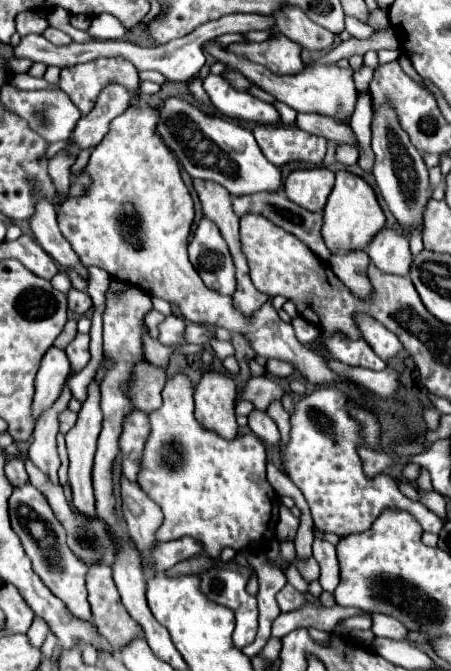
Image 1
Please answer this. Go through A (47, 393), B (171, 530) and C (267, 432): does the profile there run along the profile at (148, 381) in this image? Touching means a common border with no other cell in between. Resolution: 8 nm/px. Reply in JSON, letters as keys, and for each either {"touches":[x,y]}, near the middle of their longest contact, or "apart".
{"A":"apart","B":{"touches":[161,397]},"C":"apart"}

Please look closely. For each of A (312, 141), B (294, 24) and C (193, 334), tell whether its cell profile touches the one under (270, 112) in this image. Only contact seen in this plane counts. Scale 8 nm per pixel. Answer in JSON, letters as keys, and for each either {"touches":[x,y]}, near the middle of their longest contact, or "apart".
{"A":{"touches":[267,123]},"B":"apart","C":"apart"}

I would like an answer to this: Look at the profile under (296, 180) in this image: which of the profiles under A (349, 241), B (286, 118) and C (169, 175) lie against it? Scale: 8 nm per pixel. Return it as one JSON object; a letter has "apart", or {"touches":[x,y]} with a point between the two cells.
{"A":{"touches":[329,194]},"B":"apart","C":"apart"}

